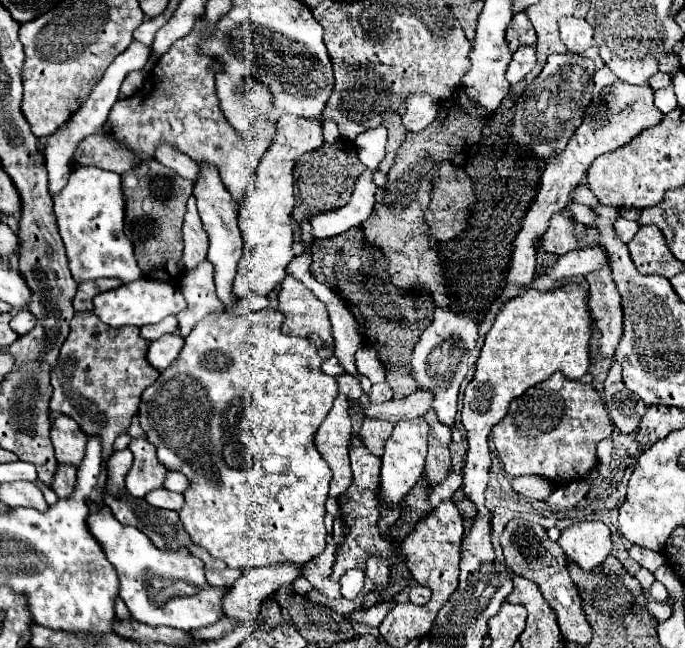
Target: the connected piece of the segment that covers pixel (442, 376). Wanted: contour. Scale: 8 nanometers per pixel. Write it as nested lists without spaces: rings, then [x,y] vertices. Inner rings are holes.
[[[436,309],[432,325],[422,333],[412,353],[412,373],[422,389],[434,393],[432,409],[444,425],[454,425],[456,399],[462,379],[468,373],[470,353],[478,343],[478,319],[466,313],[454,313],[452,309]]]

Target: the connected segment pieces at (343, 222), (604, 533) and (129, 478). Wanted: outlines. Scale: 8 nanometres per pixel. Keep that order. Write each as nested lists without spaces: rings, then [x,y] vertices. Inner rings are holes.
[[[366,169],[356,181],[356,189],[348,205],[344,205],[342,209],[318,213],[314,215],[314,219],[310,219],[314,239],[328,239],[352,227],[360,227],[374,209],[376,189],[378,187],[374,185],[374,171]]]
[[[584,521],[566,527],[556,541],[566,557],[590,571],[598,567],[612,551],[610,529],[602,521]]]
[[[132,439],[130,447],[134,453],[134,465],[126,475],[126,489],[134,497],[146,497],[146,493],[164,487],[164,479],[170,473],[156,457],[156,447],[146,439]]]

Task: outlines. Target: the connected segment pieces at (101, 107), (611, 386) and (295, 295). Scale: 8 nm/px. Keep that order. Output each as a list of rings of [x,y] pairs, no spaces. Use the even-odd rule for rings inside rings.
[[[132,41],[130,47],[118,59],[112,61],[112,65],[106,69],[104,77],[96,83],[96,87],[92,89],[88,101],[78,109],[78,113],[74,113],[74,117],[70,117],[70,121],[66,121],[66,125],[62,125],[62,129],[58,129],[56,133],[40,137],[40,141],[44,145],[46,167],[48,167],[48,189],[50,189],[52,195],[58,195],[66,187],[68,177],[72,175],[72,161],[74,161],[74,153],[76,153],[78,145],[86,137],[90,137],[96,129],[100,129],[102,123],[108,119],[108,113],[110,113],[112,105],[118,101],[118,93],[120,93],[120,85],[122,85],[124,77],[134,69],[142,69],[146,59],[148,59],[148,49],[140,41]]]
[[[616,361],[612,363],[604,381],[604,401],[608,407],[608,415],[620,433],[634,431],[646,411],[642,399],[622,383],[622,367]]]
[[[284,277],[282,289],[278,293],[278,303],[278,311],[286,317],[282,323],[282,331],[286,335],[316,335],[322,339],[324,347],[334,347],[328,309],[310,293],[304,283],[296,281],[294,277]]]

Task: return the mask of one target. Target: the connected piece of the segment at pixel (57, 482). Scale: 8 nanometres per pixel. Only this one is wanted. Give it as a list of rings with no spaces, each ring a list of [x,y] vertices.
[[[58,463],[50,487],[52,487],[52,491],[58,497],[66,497],[66,493],[70,493],[70,489],[74,489],[74,481],[76,481],[76,469],[74,469],[74,465]]]

